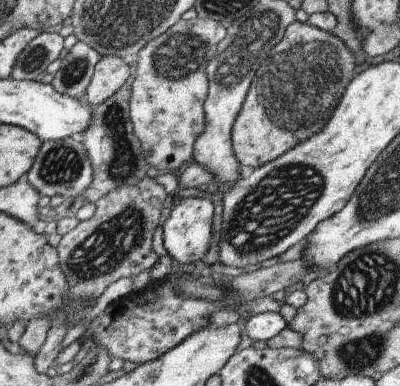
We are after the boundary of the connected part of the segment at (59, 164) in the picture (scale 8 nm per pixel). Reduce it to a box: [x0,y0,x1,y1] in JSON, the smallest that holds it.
[24,138,93,198]

